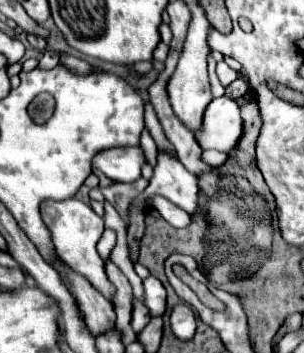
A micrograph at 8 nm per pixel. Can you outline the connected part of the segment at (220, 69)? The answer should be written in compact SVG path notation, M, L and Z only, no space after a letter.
M224 61L218 62L216 66L216 73L224 87L227 87L233 80L238 78L237 73L232 70Z

